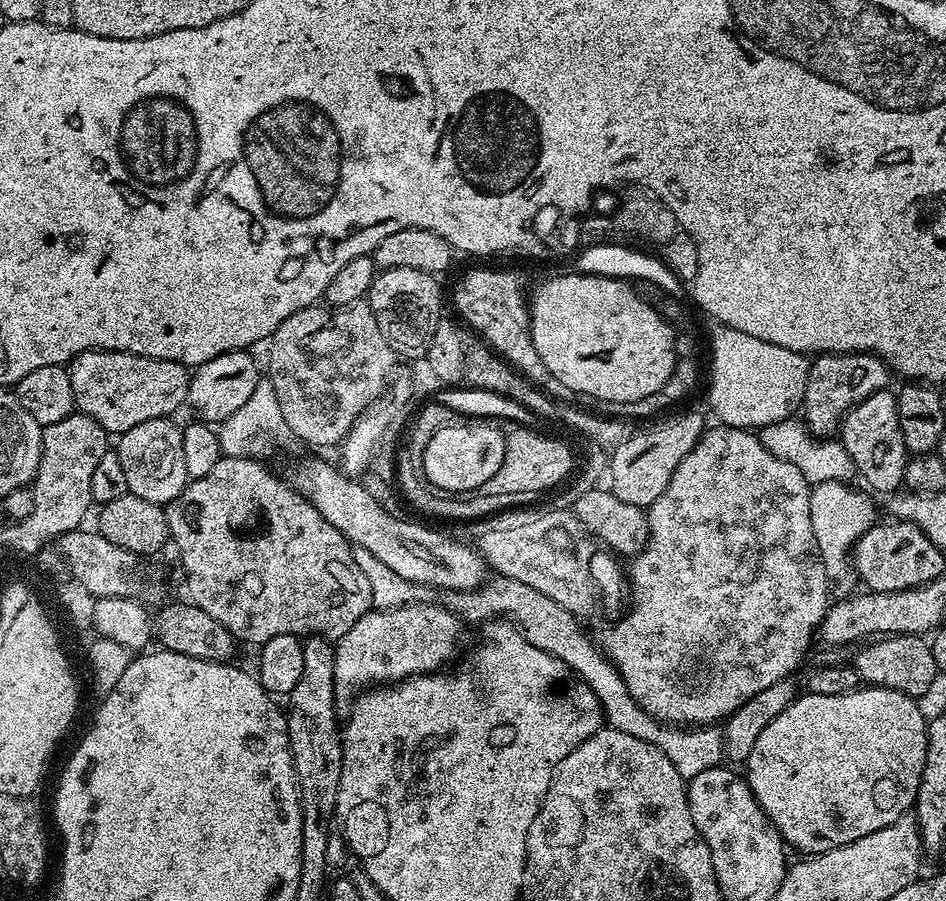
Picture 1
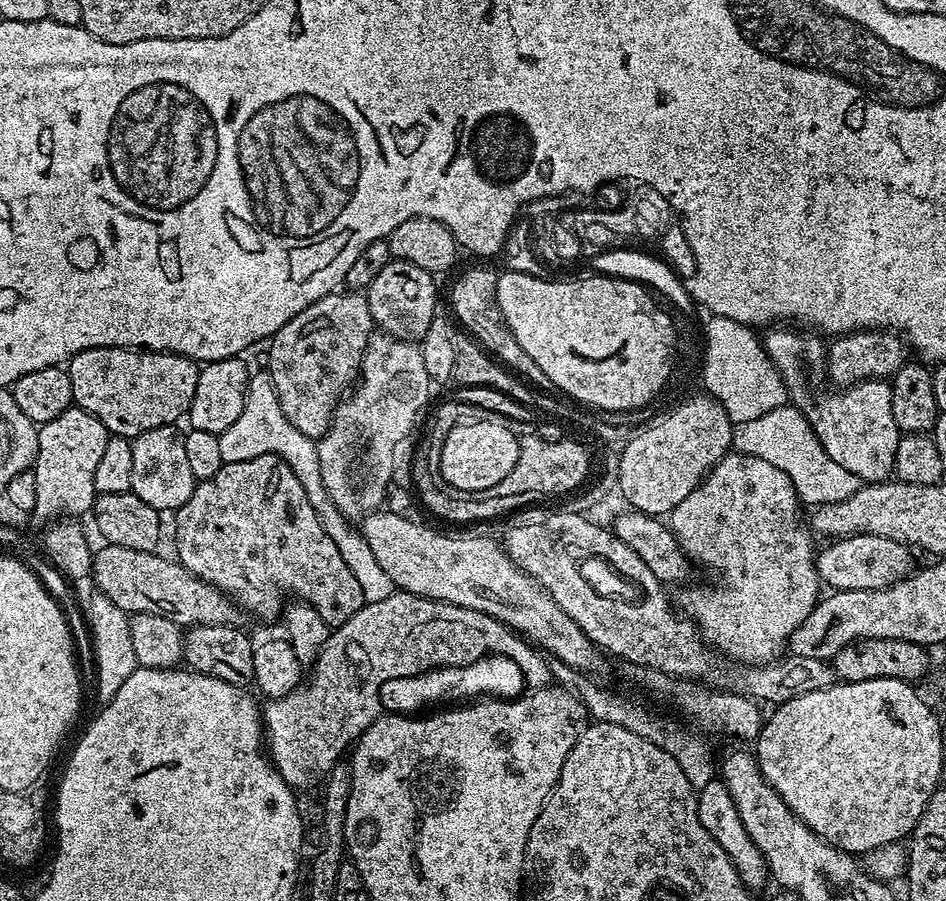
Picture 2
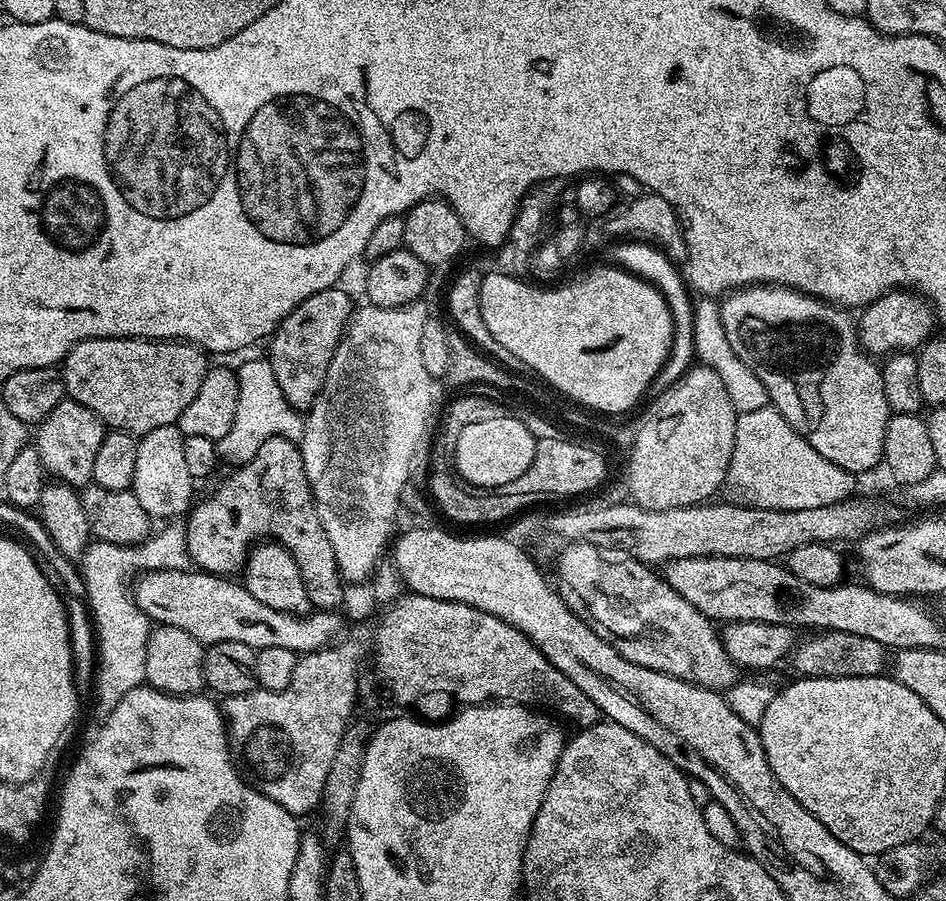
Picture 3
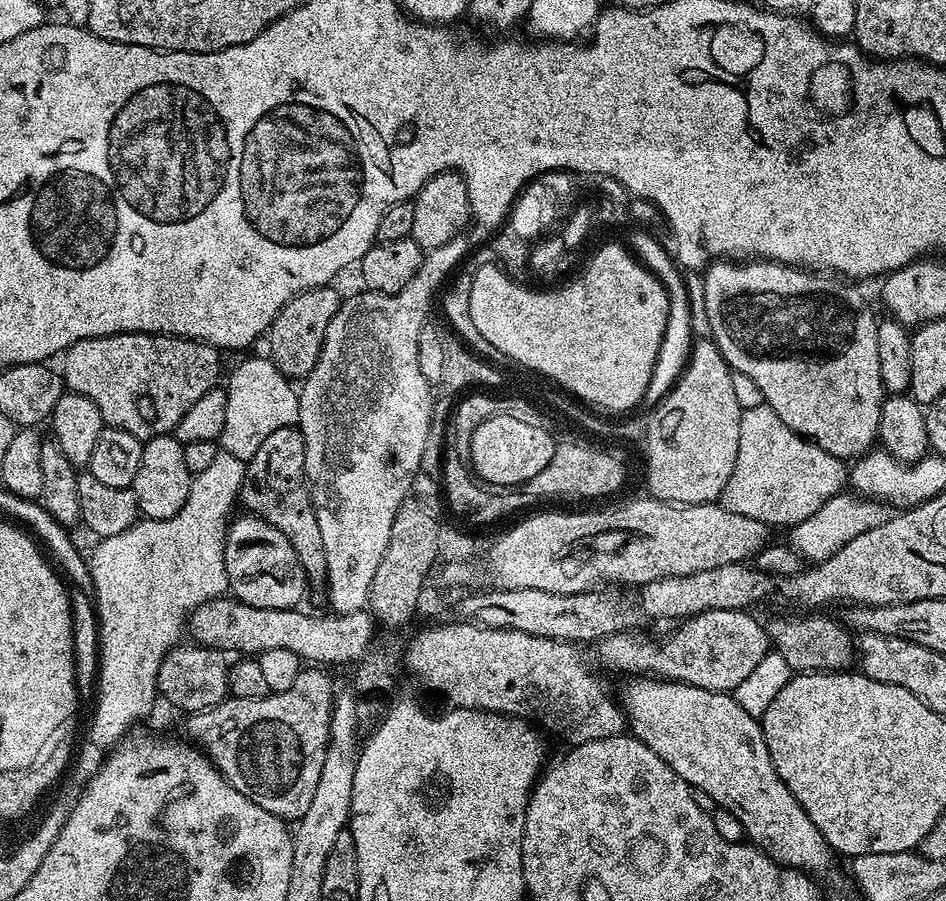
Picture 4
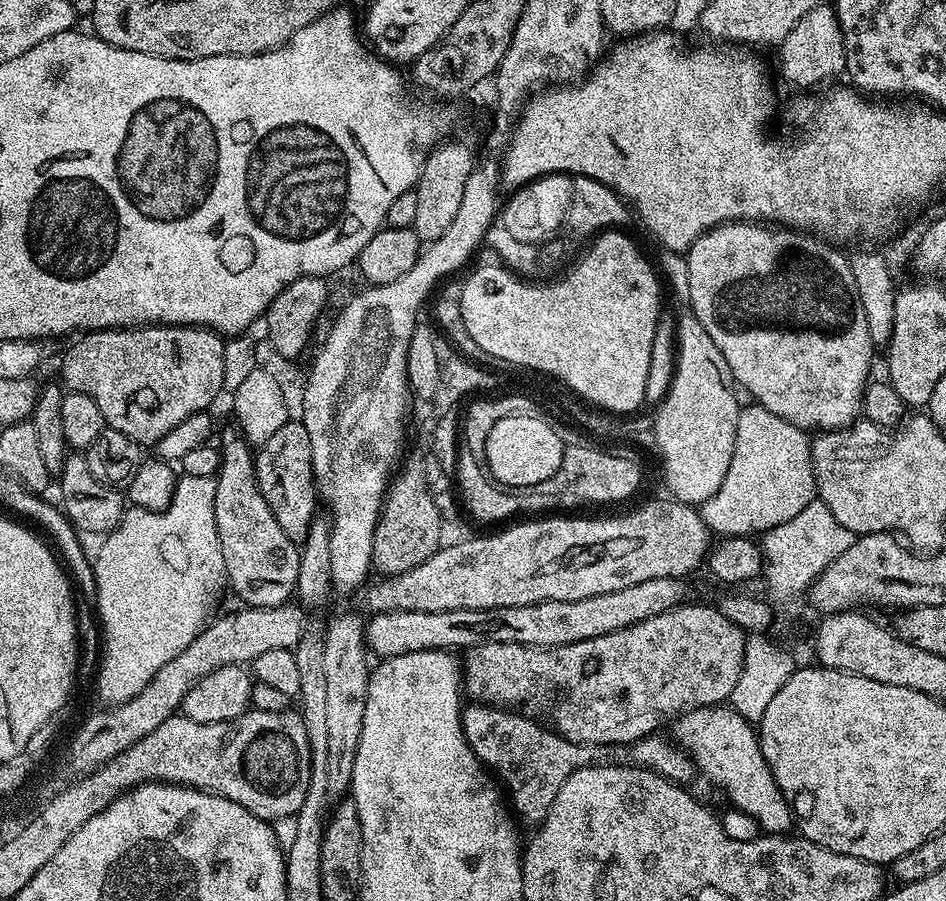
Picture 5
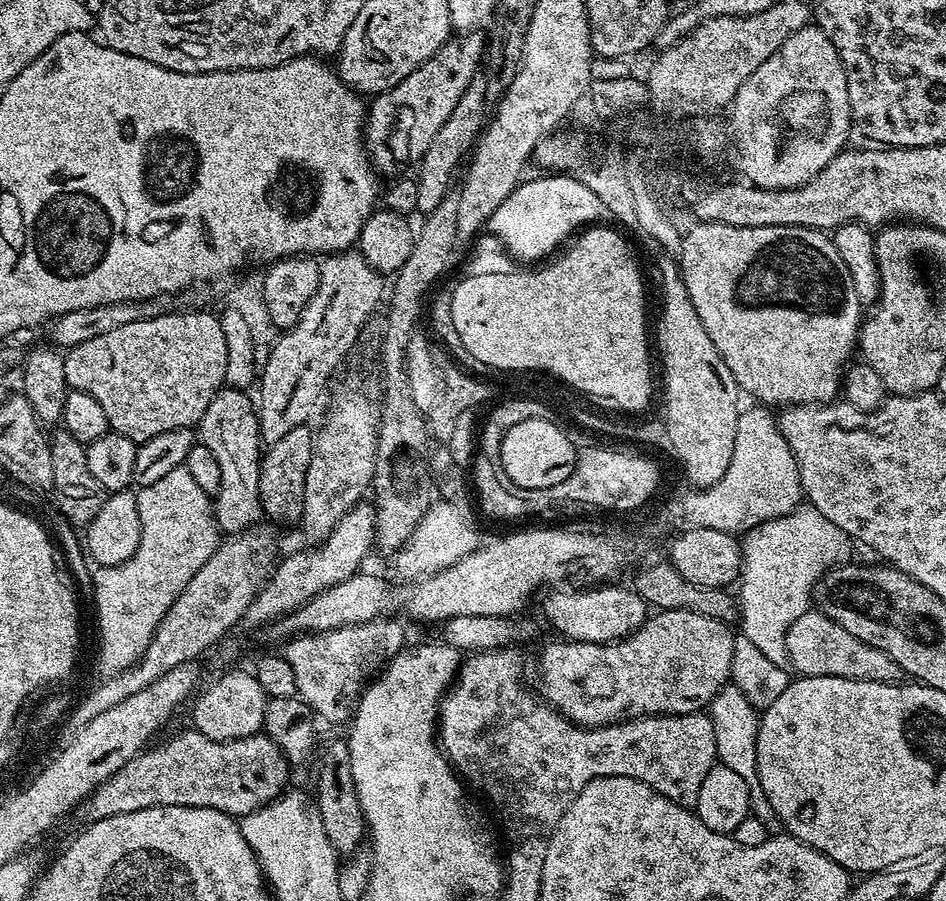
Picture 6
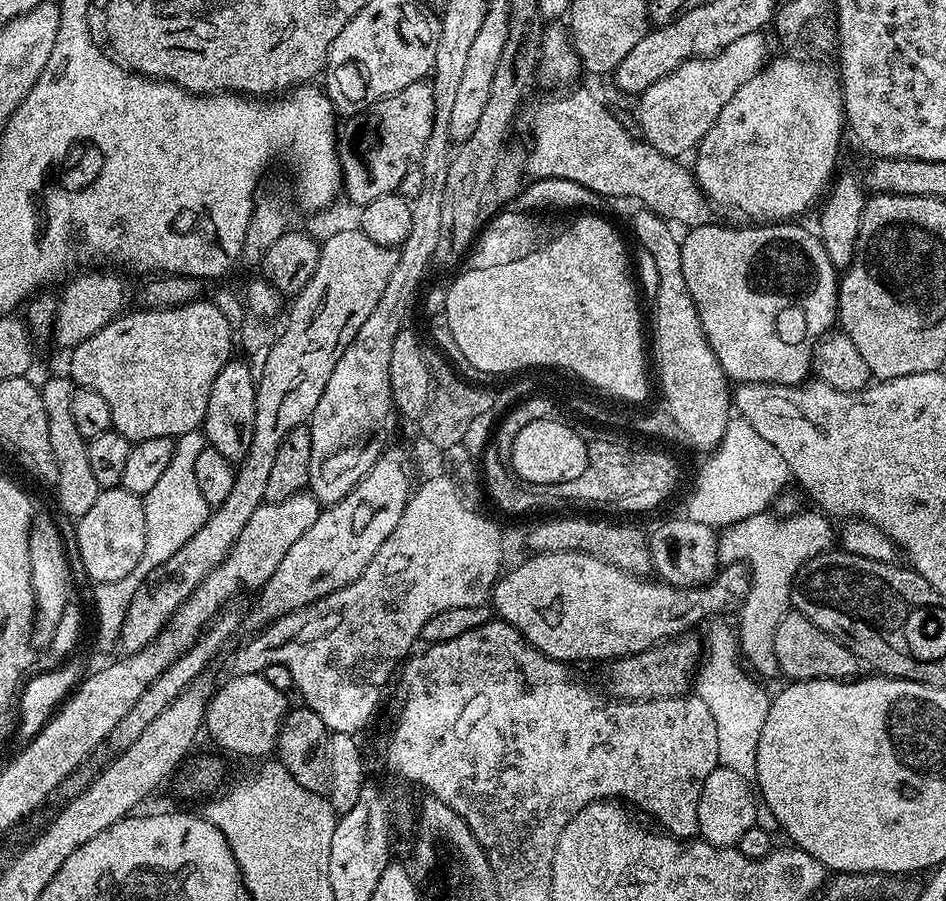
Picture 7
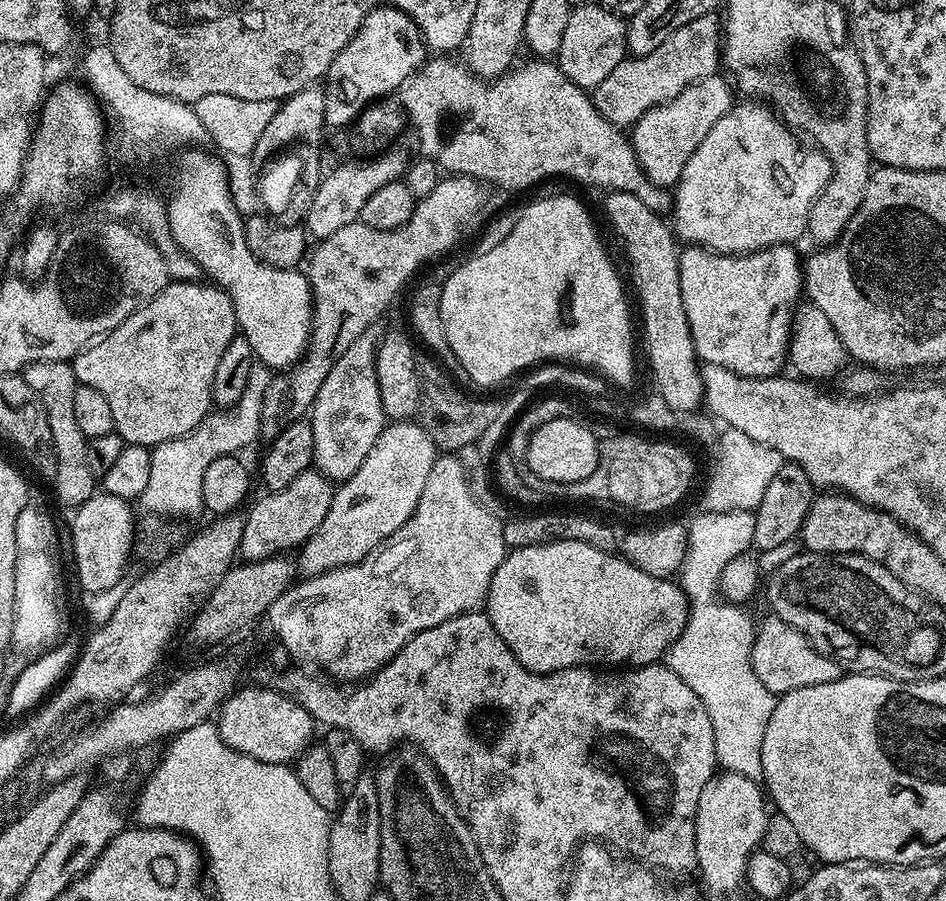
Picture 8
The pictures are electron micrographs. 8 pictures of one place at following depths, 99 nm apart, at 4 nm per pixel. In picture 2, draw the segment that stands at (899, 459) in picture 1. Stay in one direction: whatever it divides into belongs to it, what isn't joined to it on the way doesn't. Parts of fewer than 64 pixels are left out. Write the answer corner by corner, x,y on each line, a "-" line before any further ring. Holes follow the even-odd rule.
776,326
769,332
772,333
768,337
764,336
762,340
764,352
772,359
772,365
776,367
784,387
788,389
788,400
792,407
803,412
818,442
822,442
822,450
826,450
826,454
830,454
830,458
834,458
838,466
850,470
850,474
854,474
864,484
887,481
893,475
894,454
898,454
898,442
902,435
898,422
894,422
894,413
890,407
891,383
882,380
862,380
859,384
849,384
839,390
833,390
826,383
828,350
825,341
820,341
823,339
815,331

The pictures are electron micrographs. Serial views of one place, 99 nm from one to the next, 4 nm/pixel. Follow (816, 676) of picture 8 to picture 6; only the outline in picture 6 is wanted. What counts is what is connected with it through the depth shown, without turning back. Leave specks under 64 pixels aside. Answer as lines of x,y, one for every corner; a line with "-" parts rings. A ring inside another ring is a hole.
809,610
788,628
786,634
788,663
793,673
800,676
837,676
851,680
882,680
896,682
901,679
899,666
882,650
854,638
847,630
842,630
838,622
826,618
818,610

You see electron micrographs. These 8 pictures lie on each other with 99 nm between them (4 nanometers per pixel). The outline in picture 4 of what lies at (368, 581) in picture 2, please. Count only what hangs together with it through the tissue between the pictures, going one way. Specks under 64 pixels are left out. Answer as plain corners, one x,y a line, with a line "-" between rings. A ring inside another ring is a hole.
267,355
252,356
244,360
228,376
226,383
226,426
222,426
218,444
234,458
249,461
258,443
274,430
290,428
300,423
300,397
293,381
278,370

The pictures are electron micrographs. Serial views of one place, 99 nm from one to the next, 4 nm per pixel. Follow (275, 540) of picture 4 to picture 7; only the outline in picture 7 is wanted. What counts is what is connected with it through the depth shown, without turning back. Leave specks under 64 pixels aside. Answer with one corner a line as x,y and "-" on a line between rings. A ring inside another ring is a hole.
233,358
218,370
218,378
210,386
210,398
206,402
206,414
202,431
205,441
222,458
239,462
246,458
250,442
254,438
254,414
256,413
256,382
254,369
247,359

